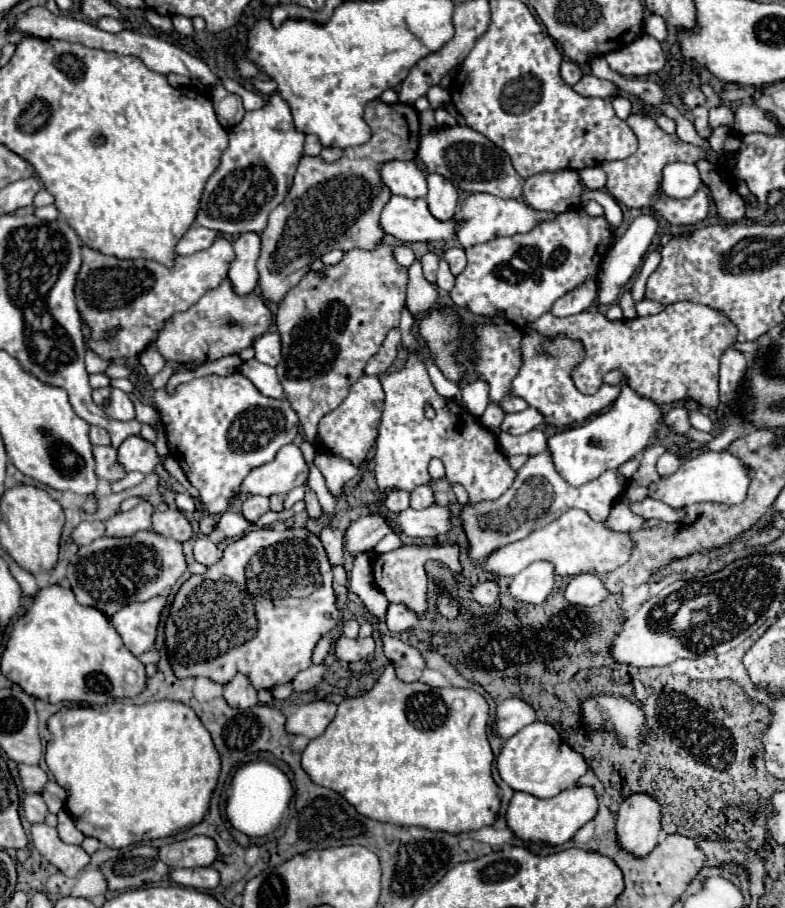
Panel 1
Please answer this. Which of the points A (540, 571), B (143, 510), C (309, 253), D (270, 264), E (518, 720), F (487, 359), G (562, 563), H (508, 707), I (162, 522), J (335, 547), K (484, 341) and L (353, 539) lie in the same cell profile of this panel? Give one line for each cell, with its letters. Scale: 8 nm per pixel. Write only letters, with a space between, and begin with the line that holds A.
A
B
C D
E H
F K
G
I
J
L

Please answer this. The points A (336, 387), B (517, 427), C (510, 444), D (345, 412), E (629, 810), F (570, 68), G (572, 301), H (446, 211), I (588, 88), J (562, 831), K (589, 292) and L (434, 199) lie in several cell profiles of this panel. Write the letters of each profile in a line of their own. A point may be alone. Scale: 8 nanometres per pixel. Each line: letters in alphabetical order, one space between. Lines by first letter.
A
B
C
D
E
F
G K
H L
I
J

